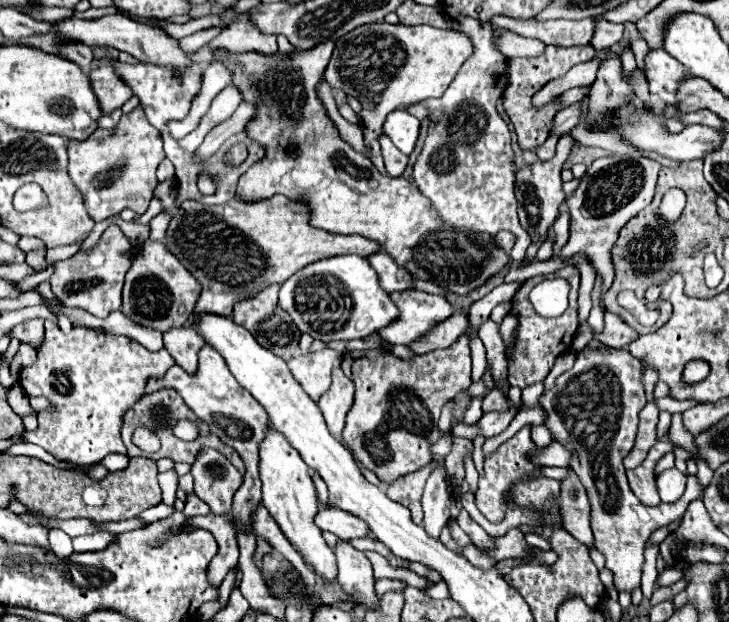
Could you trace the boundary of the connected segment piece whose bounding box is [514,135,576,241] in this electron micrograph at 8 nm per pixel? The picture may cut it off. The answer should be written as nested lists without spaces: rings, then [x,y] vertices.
[[[562,135],[560,141],[558,141],[558,145],[556,145],[556,155],[550,161],[536,161],[532,165],[516,169],[514,187],[516,187],[516,199],[518,199],[518,219],[520,219],[520,225],[532,235],[534,241],[540,235],[548,233],[548,229],[554,225],[554,219],[560,213],[560,205],[566,199],[566,195],[562,191],[560,171],[562,171],[562,165],[566,163],[566,159],[568,159],[574,143],[576,143],[574,137]]]

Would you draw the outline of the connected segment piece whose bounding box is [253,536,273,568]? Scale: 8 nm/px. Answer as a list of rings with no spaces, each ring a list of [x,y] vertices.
[[[256,536],[257,538],[257,550],[255,551],[254,557],[253,557],[253,561],[256,564],[256,566],[258,568],[261,567],[262,565],[262,558],[269,553],[273,552],[273,548],[271,547],[271,545],[264,540],[263,538]]]

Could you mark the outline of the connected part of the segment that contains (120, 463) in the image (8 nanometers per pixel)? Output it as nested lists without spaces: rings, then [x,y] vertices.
[[[112,453],[112,455],[104,457],[100,463],[102,463],[108,471],[120,471],[120,469],[126,469],[126,467],[128,467],[128,461],[130,461],[130,457],[128,457],[128,455]]]

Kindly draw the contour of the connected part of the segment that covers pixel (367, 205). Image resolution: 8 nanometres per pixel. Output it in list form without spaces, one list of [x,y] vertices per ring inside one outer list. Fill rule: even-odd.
[[[324,41],[310,51],[296,51],[290,59],[282,59],[280,53],[220,59],[230,67],[234,85],[242,89],[244,99],[258,107],[258,115],[246,127],[248,135],[266,145],[264,159],[256,161],[240,177],[236,197],[246,203],[270,199],[278,193],[306,199],[314,227],[330,233],[356,233],[378,241],[412,275],[434,281],[452,293],[468,295],[482,287],[508,265],[508,253],[492,243],[486,233],[468,231],[466,237],[464,229],[446,225],[430,199],[412,181],[378,173],[366,155],[356,153],[340,139],[314,89],[322,79],[332,49],[334,41]],[[292,139],[298,139],[296,155],[284,151]]]

